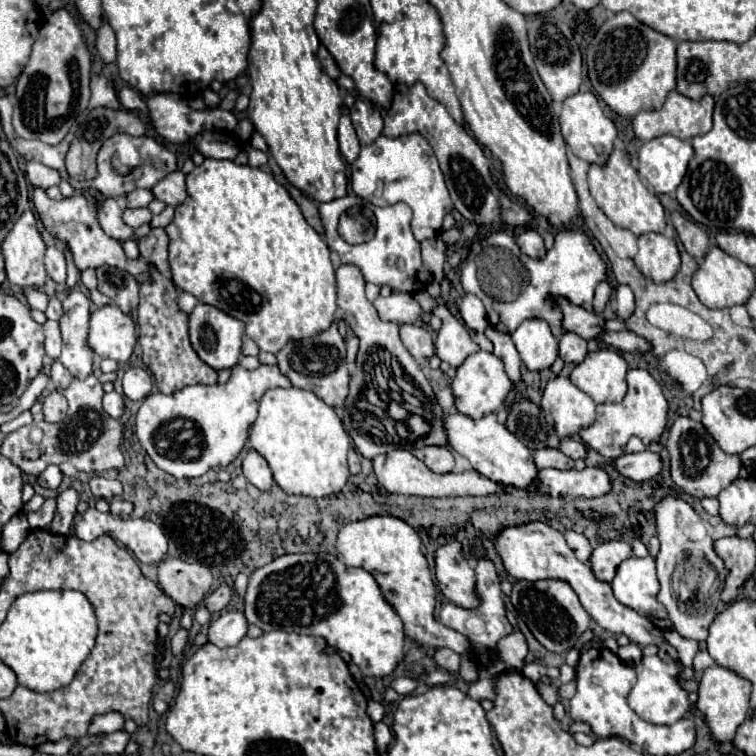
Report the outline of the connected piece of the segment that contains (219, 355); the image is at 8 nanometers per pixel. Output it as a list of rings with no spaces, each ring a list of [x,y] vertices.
[[[198,303],[194,311],[190,313],[190,341],[194,351],[200,355],[204,363],[214,367],[216,371],[234,367],[240,357],[240,347],[242,347],[242,335],[244,335],[244,323],[238,321],[236,317],[224,313],[222,309],[206,303]]]

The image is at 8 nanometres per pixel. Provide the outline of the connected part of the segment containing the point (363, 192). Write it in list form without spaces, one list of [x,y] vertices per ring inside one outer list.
[[[412,133],[396,139],[380,135],[374,143],[362,147],[360,157],[356,159],[356,163],[350,165],[350,169],[352,189],[358,197],[378,207],[406,203],[412,209],[410,227],[418,241],[440,235],[444,215],[452,211],[452,201],[444,185],[444,177],[434,157],[434,151],[422,135]]]

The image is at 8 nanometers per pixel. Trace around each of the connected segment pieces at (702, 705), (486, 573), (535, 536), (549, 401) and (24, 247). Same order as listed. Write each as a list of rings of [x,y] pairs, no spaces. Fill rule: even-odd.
[[[714,665],[714,667],[708,667],[704,671],[702,681],[700,681],[700,689],[698,689],[698,703],[696,705],[704,713],[706,725],[708,725],[708,729],[714,735],[716,741],[724,743],[724,741],[732,741],[734,739],[734,733],[736,733],[738,725],[748,715],[750,689],[752,689],[752,683],[748,679],[740,677],[738,673],[734,673],[732,669]]]
[[[480,545],[472,547],[472,555],[478,557],[478,563],[476,563],[474,571],[476,571],[476,577],[478,577],[476,579],[476,591],[480,595],[480,607],[468,610],[462,609],[462,607],[453,603],[447,603],[440,611],[440,621],[446,627],[466,635],[472,641],[474,653],[480,653],[480,655],[476,655],[476,663],[486,663],[492,657],[492,651],[496,651],[496,643],[500,641],[500,637],[512,633],[512,625],[506,619],[506,609],[504,609],[504,601],[502,601],[502,591],[500,591],[500,579],[498,579],[494,563],[486,557],[484,547],[480,547]]]
[[[528,523],[524,527],[508,527],[500,539],[496,539],[496,549],[504,561],[506,571],[516,577],[516,579],[526,579],[526,581],[540,581],[540,579],[562,579],[572,585],[576,595],[580,597],[582,607],[592,615],[592,619],[606,631],[612,631],[616,635],[626,635],[634,645],[638,647],[648,647],[656,645],[658,647],[658,657],[666,663],[676,663],[678,661],[678,651],[664,639],[664,633],[644,615],[636,613],[634,609],[622,605],[614,593],[612,587],[606,581],[596,579],[592,569],[578,561],[574,551],[568,547],[564,535],[546,525],[546,523]]]
[[[556,375],[544,389],[540,409],[560,437],[570,437],[594,423],[596,403],[590,395],[580,391],[570,377]]]
[[[26,211],[2,245],[8,281],[22,289],[40,289],[48,279],[44,269],[44,251],[46,245],[38,233],[36,217],[32,211]]]

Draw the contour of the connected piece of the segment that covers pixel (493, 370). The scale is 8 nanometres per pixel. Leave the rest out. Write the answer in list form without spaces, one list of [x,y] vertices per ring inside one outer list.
[[[478,351],[472,353],[464,359],[464,363],[456,369],[456,377],[452,379],[452,391],[454,391],[454,403],[456,409],[468,417],[480,419],[492,411],[496,411],[504,397],[510,391],[512,381],[508,379],[506,371],[504,371],[504,363],[500,357],[496,357],[494,353],[488,351]]]

